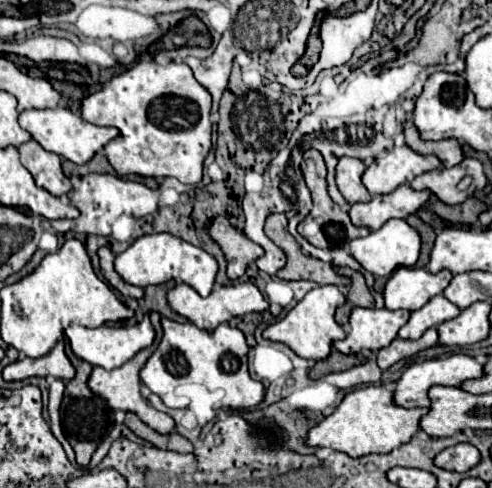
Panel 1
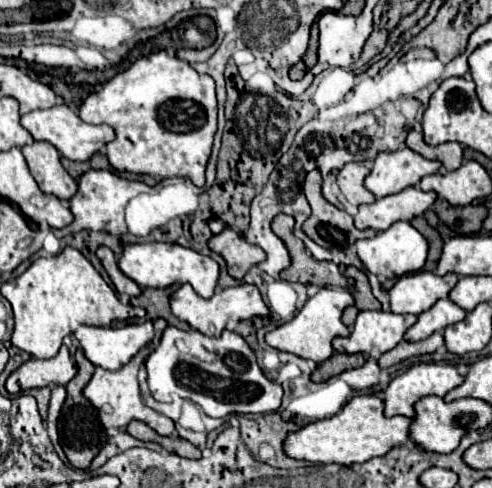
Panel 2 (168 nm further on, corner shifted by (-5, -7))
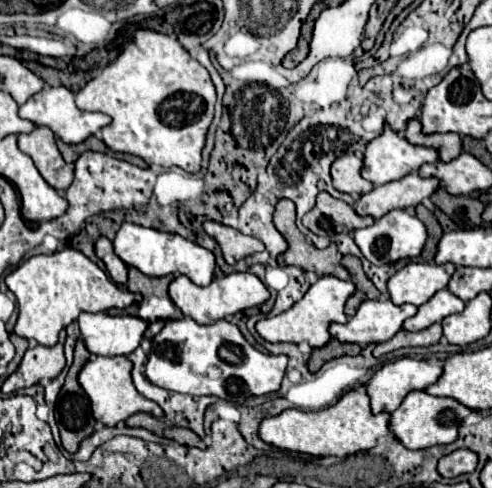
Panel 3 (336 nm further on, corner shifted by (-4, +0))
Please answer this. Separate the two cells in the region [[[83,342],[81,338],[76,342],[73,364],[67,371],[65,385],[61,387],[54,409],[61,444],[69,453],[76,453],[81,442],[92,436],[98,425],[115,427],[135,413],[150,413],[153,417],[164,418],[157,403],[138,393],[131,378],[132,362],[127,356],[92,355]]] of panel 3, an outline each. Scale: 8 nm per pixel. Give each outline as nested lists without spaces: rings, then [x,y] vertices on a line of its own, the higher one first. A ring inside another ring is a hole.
[[[81,338],[76,342],[73,364],[67,371],[65,385],[61,387],[54,409],[61,444],[69,453],[76,453],[81,442],[92,436],[98,426],[91,414],[89,399],[78,383],[79,372],[92,355],[83,342]]]
[[[91,355],[89,361],[81,368],[78,383],[89,399],[91,414],[97,425],[115,427],[117,423],[125,422],[135,413],[150,413],[153,417],[164,418],[163,410],[157,403],[138,393],[131,378],[131,369],[132,362],[124,355],[111,357]]]

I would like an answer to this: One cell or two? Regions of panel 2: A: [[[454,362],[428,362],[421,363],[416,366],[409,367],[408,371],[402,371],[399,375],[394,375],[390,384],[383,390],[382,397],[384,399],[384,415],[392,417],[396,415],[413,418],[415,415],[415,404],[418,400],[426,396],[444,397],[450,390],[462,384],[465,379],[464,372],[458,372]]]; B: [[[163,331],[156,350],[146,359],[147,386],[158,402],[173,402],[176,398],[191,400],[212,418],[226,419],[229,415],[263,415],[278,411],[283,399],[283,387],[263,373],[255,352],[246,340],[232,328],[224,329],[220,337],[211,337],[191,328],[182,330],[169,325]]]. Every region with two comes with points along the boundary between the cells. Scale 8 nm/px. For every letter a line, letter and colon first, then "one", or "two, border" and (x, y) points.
A: one
B: one

